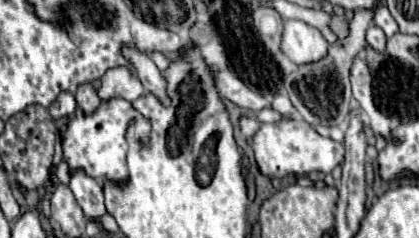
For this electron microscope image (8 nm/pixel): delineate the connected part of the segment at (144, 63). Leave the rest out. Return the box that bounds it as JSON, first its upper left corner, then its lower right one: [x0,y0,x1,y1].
[123,47,171,107]

